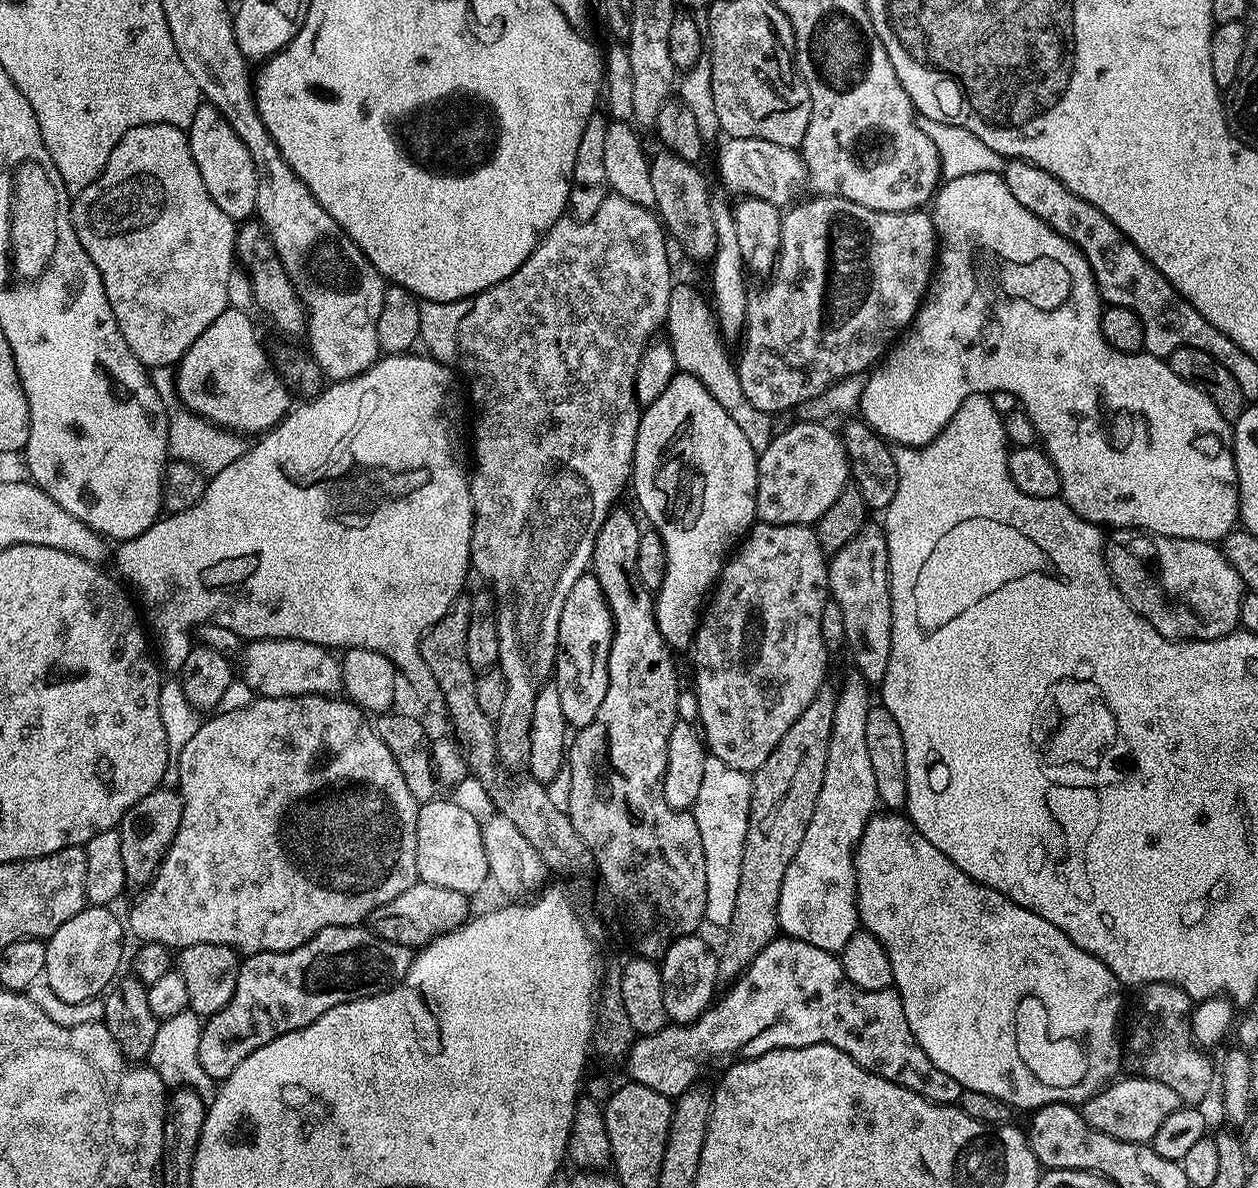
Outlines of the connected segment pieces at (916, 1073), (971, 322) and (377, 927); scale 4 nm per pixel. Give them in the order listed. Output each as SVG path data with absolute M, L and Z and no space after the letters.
M791 938L772 940L754 958L749 968L693 1024L673 1023L658 1034L639 1037L630 1050L626 1069L635 1083L650 1086L650 1090L658 1090L658 1094L663 1096L677 1098L691 1089L697 1083L696 1075L707 1068L724 1070L737 1060L753 1060L770 1050L809 1048L815 1044L834 1046L866 1071L878 1074L906 1090L914 1090L914 1094L935 1104L955 1105L959 1101L962 1091L960 1084L954 1082L950 1074L942 1074L942 1070L938 1070L930 1058L926 1058L926 1050L918 1046L910 1030L910 1022L906 1022L906 1010L899 992L892 988L881 992L864 992L854 986L850 978L846 978L839 955L818 950L818 946L810 946L810 942Z
M979 172L944 180L934 197L930 215L936 227L938 267L912 323L899 337L895 347L883 357L882 363L871 369L865 381L858 409L864 423L869 424L879 436L893 445L923 448L936 439L966 398L994 391L1010 391L1017 396L1019 407L1028 411L1028 420L1040 435L1039 443L1054 466L1058 466L1060 496L1071 506L1074 514L1091 524L1109 524L1116 528L1112 530L1139 530L1144 534L1173 536L1183 540L1220 542L1235 529L1240 520L1240 487L1236 473L1236 455L1232 453L1233 425L1222 418L1222 414L1218 414L1214 402L1210 402L1210 398L1206 398L1206 394L1202 394L1198 386L1182 382L1182 378L1178 378L1178 374L1170 370L1167 359L1152 356L1143 350L1119 352L1106 342L1100 329L1100 291L1096 288L1096 279L1083 254L1065 236L1042 222L1042 218L1026 210L1026 206L1022 206L1022 202L1018 202L1018 198L1010 194L1010 186L1006 186L1004 177L999 172Z
M417 882L394 902L377 910L371 917L370 928L382 940L419 950L428 947L440 936L446 936L469 922L468 900L469 897L458 890L446 890L446 886L430 886Z

